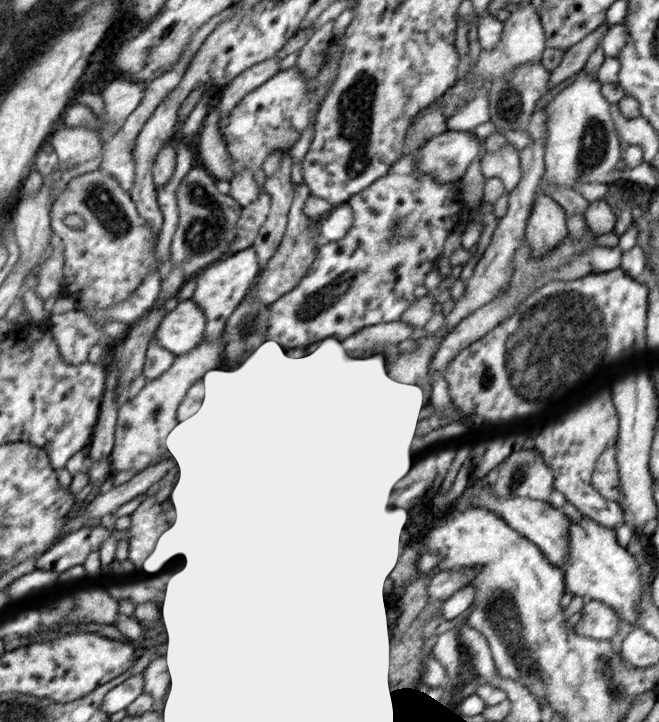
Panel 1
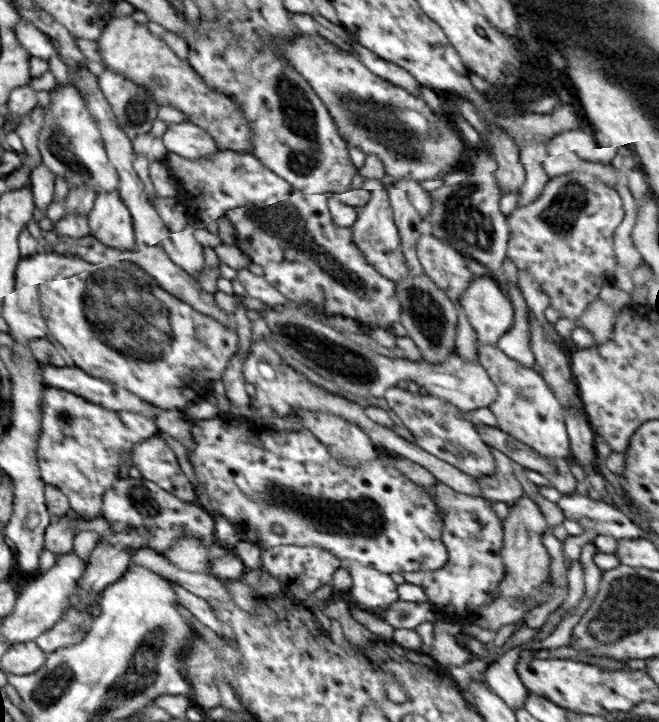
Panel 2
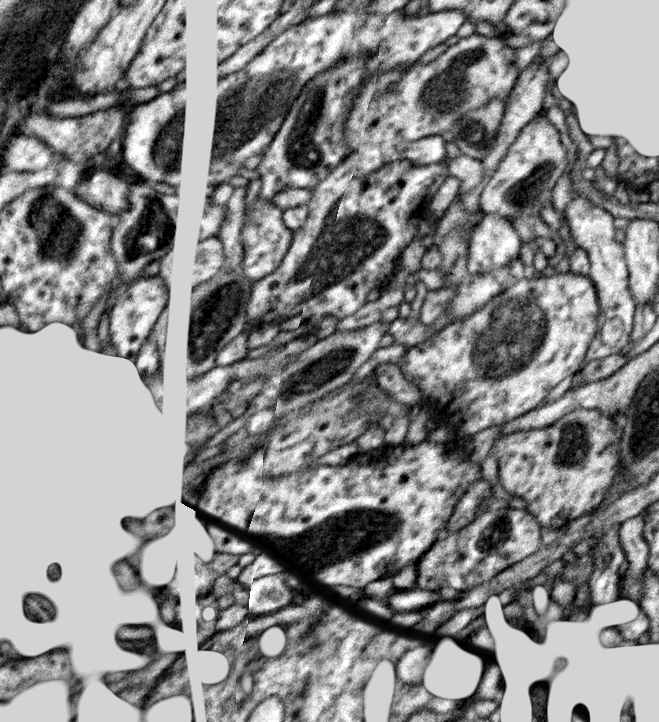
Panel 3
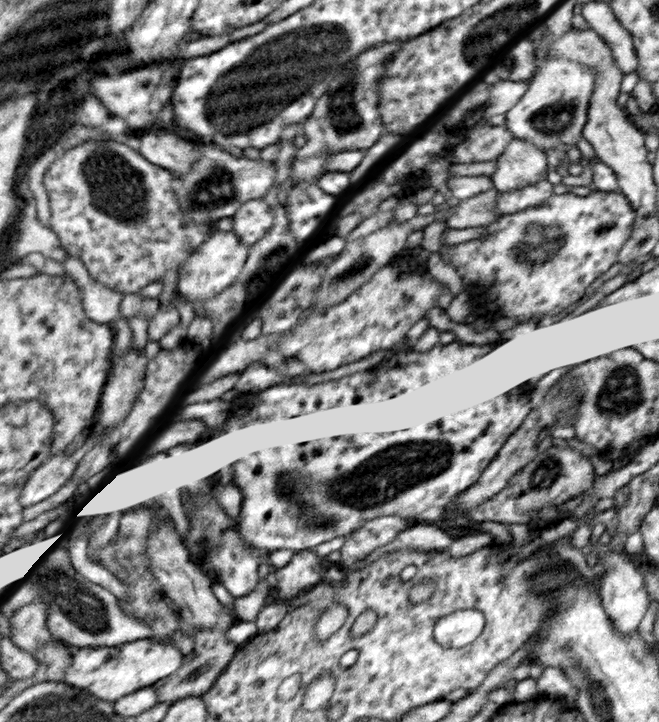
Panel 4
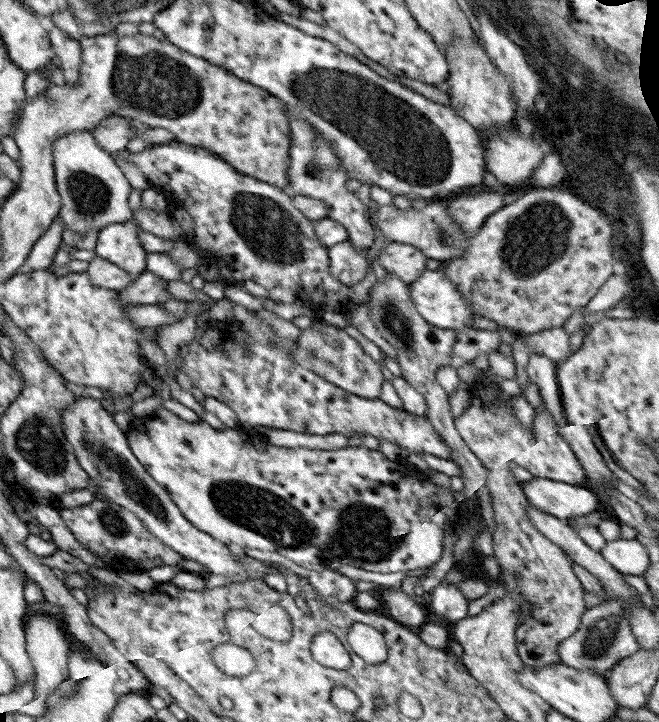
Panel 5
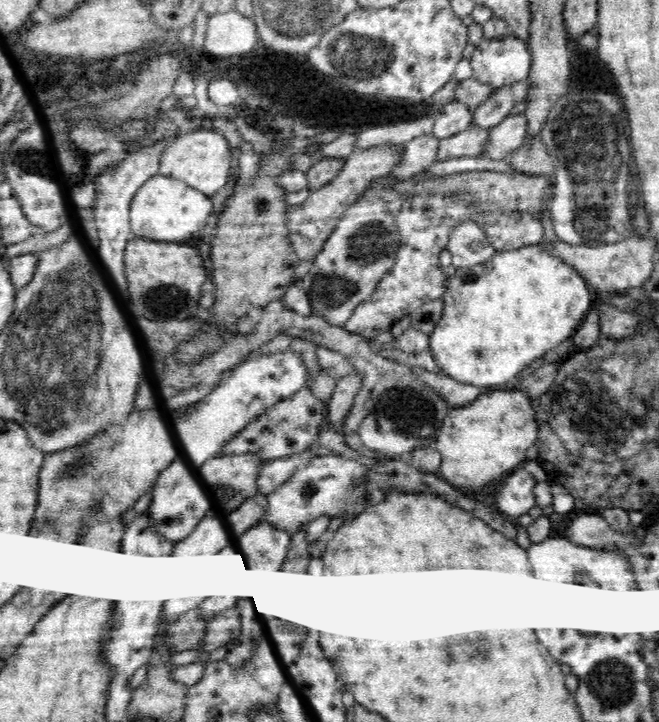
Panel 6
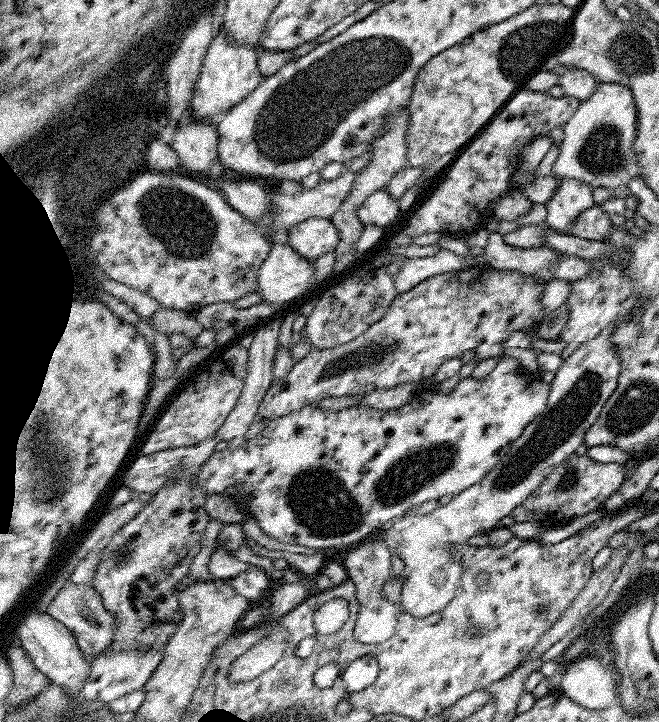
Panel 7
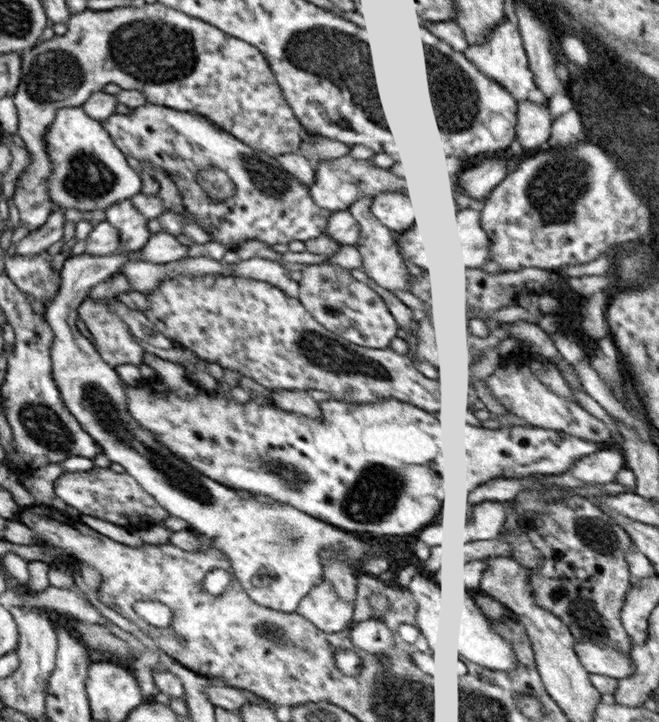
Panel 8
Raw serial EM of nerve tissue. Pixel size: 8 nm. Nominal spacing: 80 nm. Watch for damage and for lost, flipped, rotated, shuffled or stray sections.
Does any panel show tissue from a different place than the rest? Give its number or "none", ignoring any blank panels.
6

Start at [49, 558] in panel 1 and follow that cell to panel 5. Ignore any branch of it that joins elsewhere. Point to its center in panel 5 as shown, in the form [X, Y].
[563, 500]

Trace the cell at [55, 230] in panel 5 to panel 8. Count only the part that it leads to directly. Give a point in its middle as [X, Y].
[40, 240]

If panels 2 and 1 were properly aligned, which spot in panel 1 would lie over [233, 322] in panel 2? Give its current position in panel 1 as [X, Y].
[445, 346]

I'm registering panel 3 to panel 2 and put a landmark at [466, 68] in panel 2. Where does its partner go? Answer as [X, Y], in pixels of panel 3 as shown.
[122, 65]

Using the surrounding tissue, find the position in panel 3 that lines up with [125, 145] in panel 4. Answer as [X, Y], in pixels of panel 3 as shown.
[70, 194]

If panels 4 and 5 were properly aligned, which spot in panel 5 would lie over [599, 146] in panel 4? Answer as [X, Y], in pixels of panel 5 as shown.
[42, 215]

